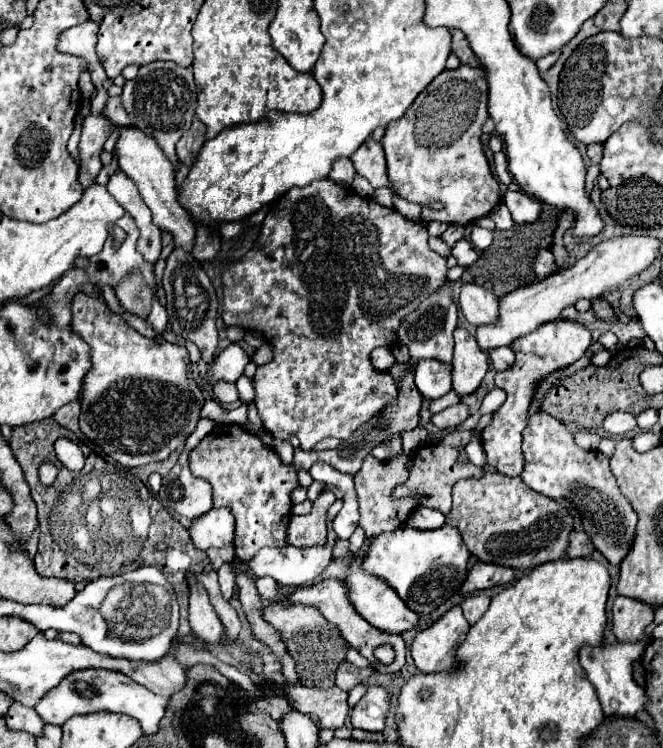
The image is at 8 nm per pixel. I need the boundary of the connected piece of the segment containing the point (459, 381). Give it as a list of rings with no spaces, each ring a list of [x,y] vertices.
[[[455,328],[453,352],[453,390],[459,396],[475,392],[487,372],[487,354],[479,348],[477,340],[465,330]]]

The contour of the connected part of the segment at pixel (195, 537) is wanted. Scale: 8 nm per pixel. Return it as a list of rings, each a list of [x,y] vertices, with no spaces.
[[[227,508],[209,510],[191,522],[189,536],[199,550],[231,546],[235,536],[235,518]]]

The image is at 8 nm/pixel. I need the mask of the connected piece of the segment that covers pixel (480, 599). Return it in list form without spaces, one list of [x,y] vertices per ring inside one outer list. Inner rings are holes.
[[[475,594],[475,596],[467,596],[463,602],[461,602],[461,608],[463,608],[463,614],[465,618],[469,620],[469,624],[475,624],[489,608],[489,602],[491,598],[487,596],[481,596],[481,594]]]

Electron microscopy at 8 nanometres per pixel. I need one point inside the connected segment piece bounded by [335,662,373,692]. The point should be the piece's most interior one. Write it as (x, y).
(348, 675)

